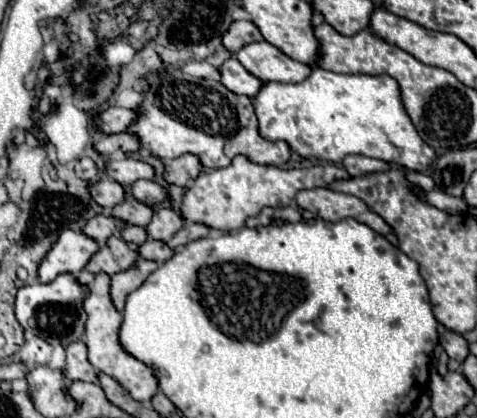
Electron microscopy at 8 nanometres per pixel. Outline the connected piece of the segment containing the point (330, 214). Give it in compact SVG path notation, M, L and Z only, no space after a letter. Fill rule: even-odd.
M311 189L311 191L299 191L295 201L301 209L311 211L325 221L341 221L341 219L353 217L353 219L369 225L373 231L377 231L381 235L389 235L393 231L361 199L347 195L347 193L337 193L331 189Z

